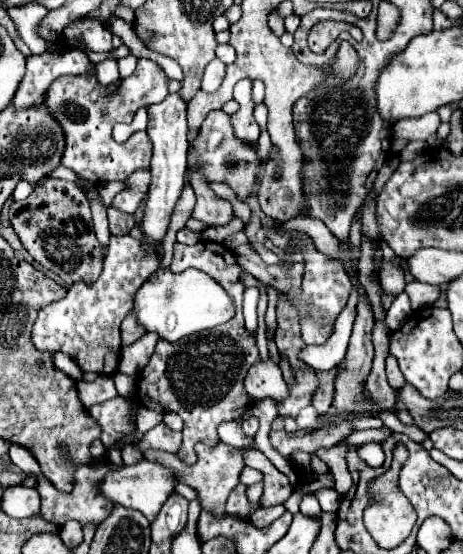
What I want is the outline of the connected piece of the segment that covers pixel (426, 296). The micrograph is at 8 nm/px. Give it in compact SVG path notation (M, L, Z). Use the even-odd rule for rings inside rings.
M407 282L405 292L411 300L411 308L419 310L425 306L431 306L437 298L439 298L439 286L431 286L431 284L423 284L423 282Z

